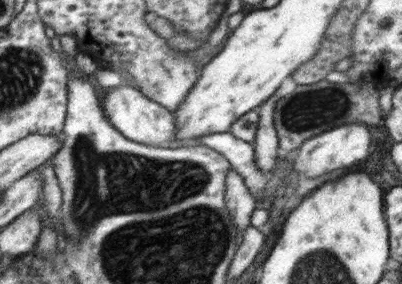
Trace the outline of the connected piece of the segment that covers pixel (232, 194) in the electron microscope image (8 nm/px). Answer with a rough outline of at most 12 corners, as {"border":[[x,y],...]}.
{"border":[[232,168],[225,180],[225,201],[237,229],[250,226],[258,202]]}

